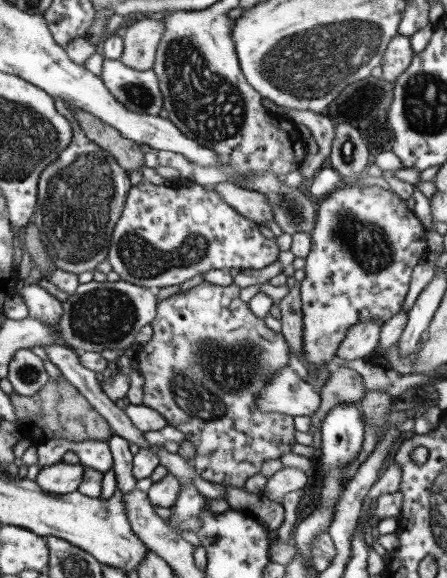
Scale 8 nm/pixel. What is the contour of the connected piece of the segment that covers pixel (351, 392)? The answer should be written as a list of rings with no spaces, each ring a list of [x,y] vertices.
[[[347,367],[331,368],[330,375],[318,391],[320,405],[316,415],[311,418],[312,423],[307,433],[312,434],[315,422],[320,422],[319,418],[315,418],[316,416],[323,418],[331,408],[340,402],[354,403],[360,400],[365,390],[361,376],[356,371]]]

